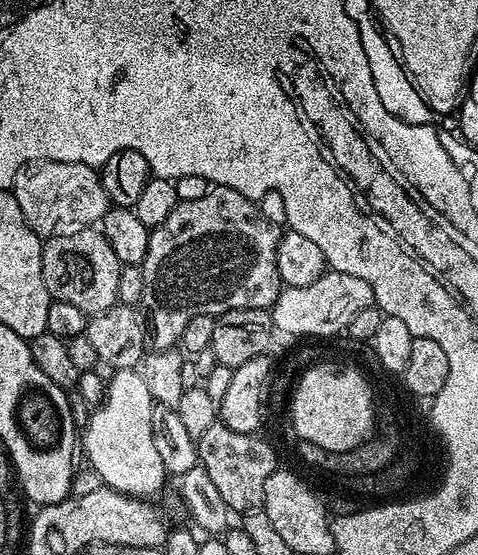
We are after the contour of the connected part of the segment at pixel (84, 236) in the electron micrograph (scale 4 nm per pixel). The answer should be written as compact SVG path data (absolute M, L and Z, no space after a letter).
M90 226L71 234L48 237L41 246L41 265L43 282L53 300L72 302L86 314L105 312L118 303L119 274L123 266L100 227Z

